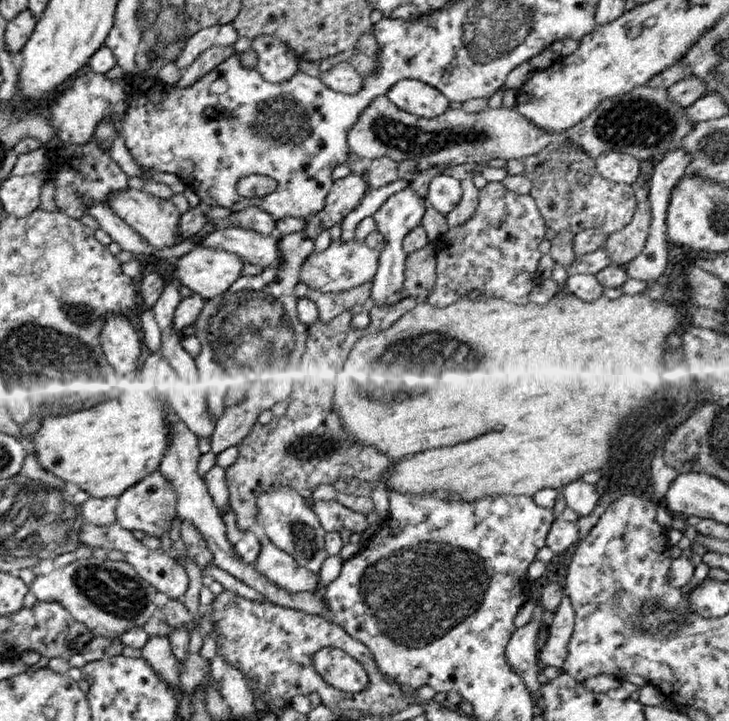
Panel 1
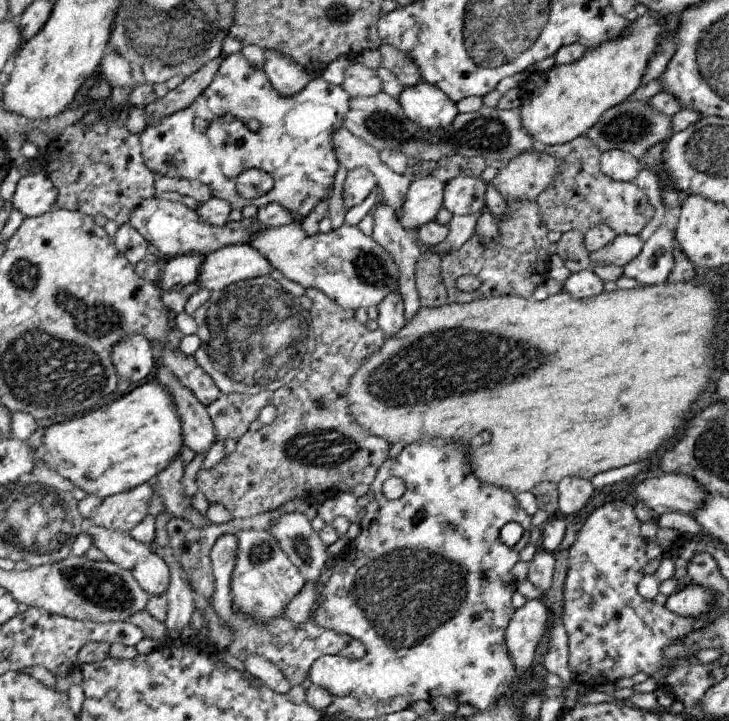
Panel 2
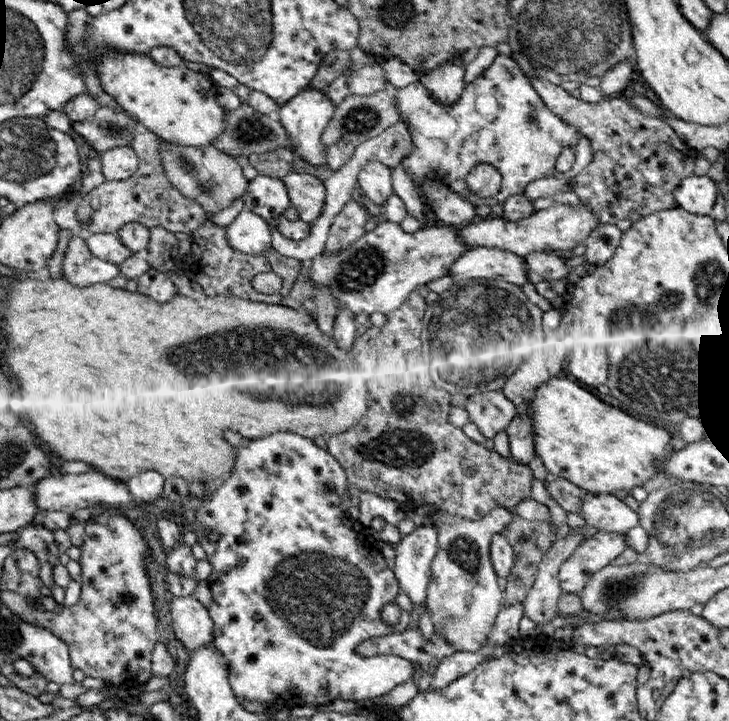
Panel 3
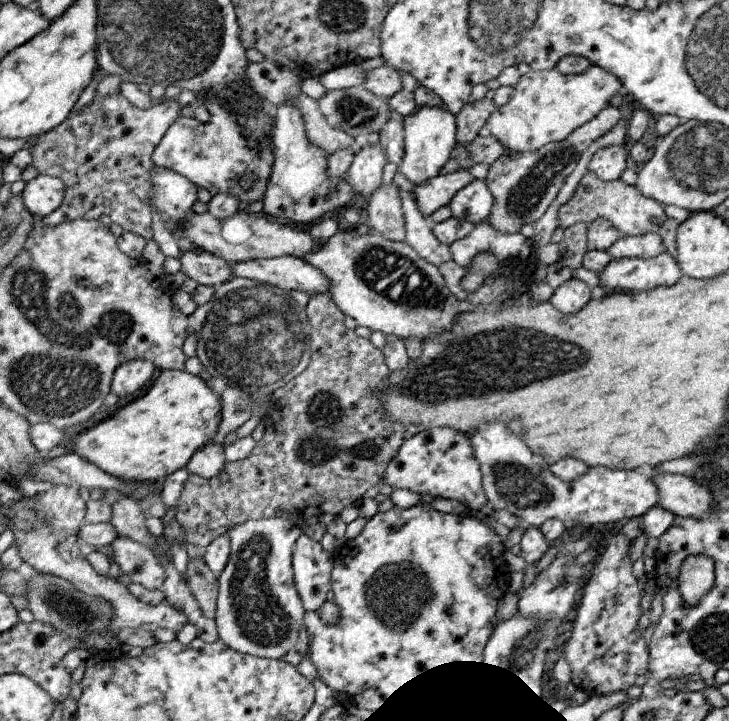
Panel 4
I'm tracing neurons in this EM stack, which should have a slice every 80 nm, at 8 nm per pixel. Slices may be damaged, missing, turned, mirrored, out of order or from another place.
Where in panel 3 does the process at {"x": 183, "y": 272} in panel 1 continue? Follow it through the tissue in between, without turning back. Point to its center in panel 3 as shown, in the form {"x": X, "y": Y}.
{"x": 489, "y": 264}

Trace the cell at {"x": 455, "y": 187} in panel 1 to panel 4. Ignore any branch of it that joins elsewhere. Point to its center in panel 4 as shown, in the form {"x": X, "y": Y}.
{"x": 474, "y": 203}

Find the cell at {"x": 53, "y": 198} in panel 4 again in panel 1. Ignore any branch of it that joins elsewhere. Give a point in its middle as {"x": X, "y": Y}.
{"x": 20, "y": 195}

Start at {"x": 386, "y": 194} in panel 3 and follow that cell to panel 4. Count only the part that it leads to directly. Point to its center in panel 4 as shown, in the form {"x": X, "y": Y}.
{"x": 367, "y": 171}

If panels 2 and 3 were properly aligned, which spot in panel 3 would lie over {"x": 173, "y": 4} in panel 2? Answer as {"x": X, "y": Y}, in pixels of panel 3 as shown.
{"x": 562, "y": 4}

